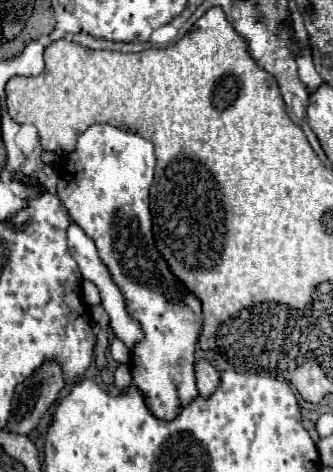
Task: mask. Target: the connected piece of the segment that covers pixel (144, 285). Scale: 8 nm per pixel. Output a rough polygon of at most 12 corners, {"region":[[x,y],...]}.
{"region":[[112,124],[62,156],[58,198],[144,338],[156,418],[196,398],[202,302],[152,234],[154,146]]}

